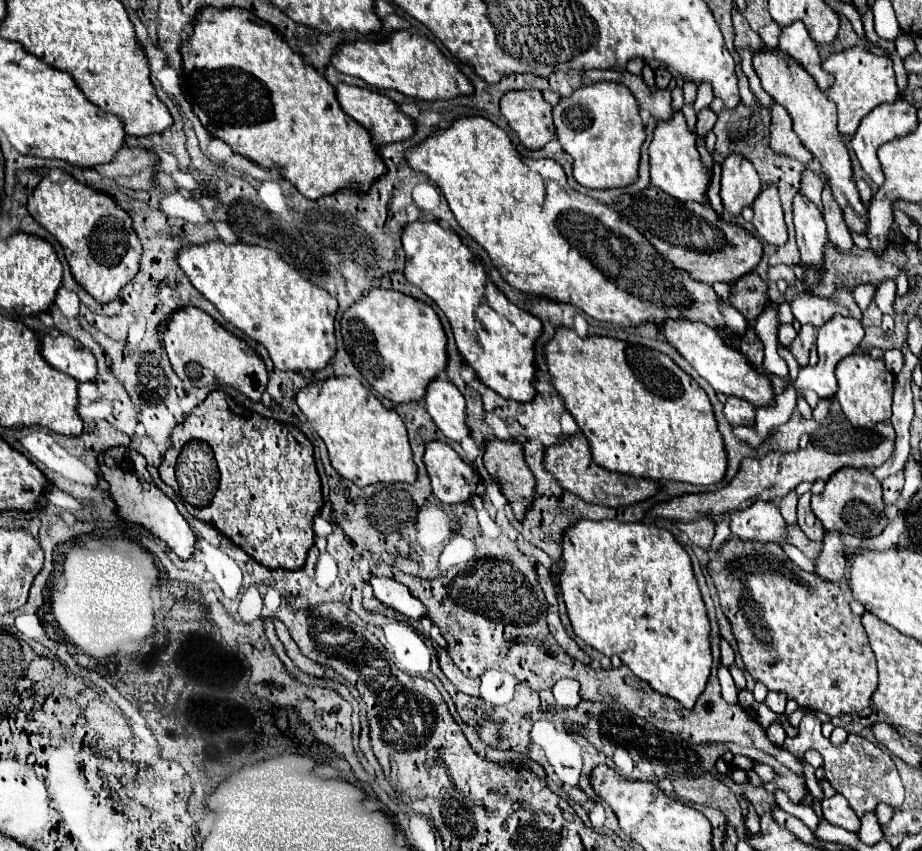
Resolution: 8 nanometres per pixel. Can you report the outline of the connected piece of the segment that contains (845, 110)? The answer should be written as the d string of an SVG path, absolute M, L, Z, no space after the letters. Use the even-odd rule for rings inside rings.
M848 47L840 53L832 53L824 65L828 73L836 77L834 85L826 91L828 99L832 99L838 105L838 131L844 137L852 137L862 121L864 115L868 115L874 107L882 103L894 103L898 97L896 77L892 69L892 59L888 55L874 55L866 47Z

